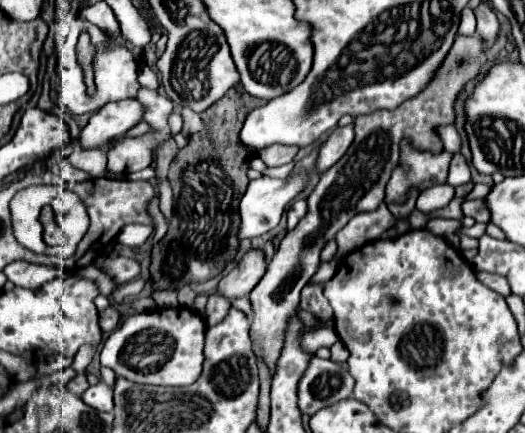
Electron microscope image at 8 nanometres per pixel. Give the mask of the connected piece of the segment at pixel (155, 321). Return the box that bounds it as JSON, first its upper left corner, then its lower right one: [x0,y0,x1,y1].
[100,306,206,386]

